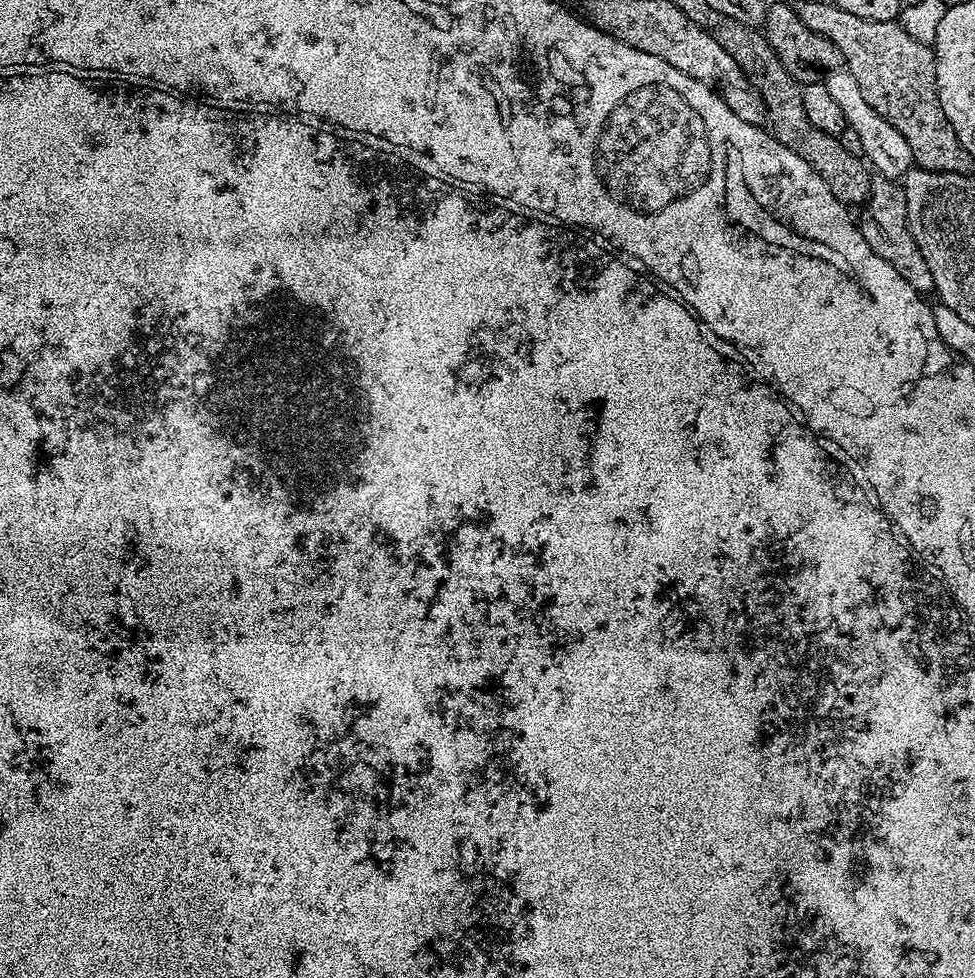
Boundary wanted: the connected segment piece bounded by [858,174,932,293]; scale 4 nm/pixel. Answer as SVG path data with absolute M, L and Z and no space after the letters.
M882 175L872 176L872 185L868 191L868 198L862 205L864 213L858 216L860 233L866 242L870 242L870 250L878 254L878 258L886 258L914 290L923 293L926 282L931 281L930 266L926 266L926 258L922 258L922 250L918 250L918 242L914 242L914 234L908 228L906 214L906 194L897 181L888 180Z

